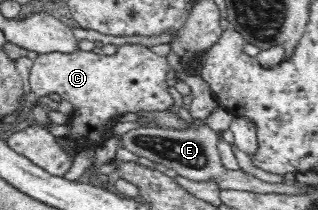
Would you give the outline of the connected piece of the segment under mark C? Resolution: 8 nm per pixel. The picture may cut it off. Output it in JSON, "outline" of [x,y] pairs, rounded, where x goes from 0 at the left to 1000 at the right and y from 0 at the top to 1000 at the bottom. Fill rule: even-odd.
{"outline":[[[406,205],[371,219],[355,262],[258,238],[236,257],[123,257],[104,286],[88,381],[94,429],[116,462],[186,448],[195,476],[230,505],[230,557],[211,590],[226,629],[211,652],[226,648],[280,700],[324,695],[327,629],[349,624],[336,590],[390,533],[544,510],[547,486],[516,386],[528,333],[525,281],[487,252],[472,219]]]}

